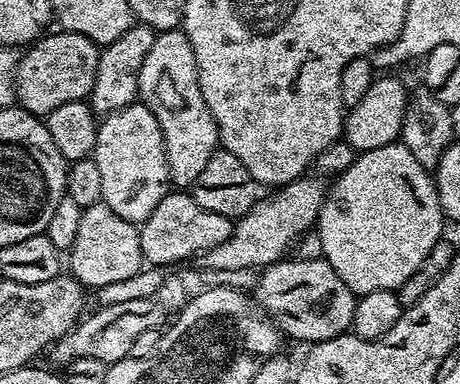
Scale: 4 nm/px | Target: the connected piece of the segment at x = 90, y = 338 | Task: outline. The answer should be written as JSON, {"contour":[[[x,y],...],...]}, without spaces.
{"contour":[[[155,297],[124,301],[108,307],[100,306],[96,310],[91,316],[88,314],[86,317],[80,318],[74,329],[65,333],[50,348],[49,355],[52,355],[60,365],[72,363],[77,357],[97,357],[97,361],[105,361],[108,365],[116,363],[130,356],[133,341],[137,341],[137,336],[146,333],[148,329],[164,326],[165,308]]]}

